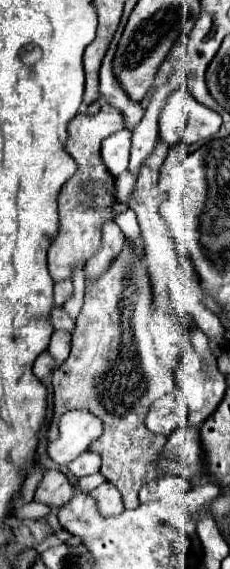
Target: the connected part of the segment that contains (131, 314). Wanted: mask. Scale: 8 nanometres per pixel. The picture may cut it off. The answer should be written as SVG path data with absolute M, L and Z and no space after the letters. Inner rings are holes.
M124 242L122 252L112 260L108 270L98 280L86 282L86 294L84 294L84 306L80 310L80 316L76 320L74 340L72 340L72 352L68 360L52 374L52 388L54 388L54 414L52 422L46 430L46 438L56 438L58 420L68 410L88 410L96 414L96 418L102 420L104 432L98 442L92 442L92 452L100 454L102 458L102 474L108 482L112 482L124 498L126 508L140 506L138 502L138 490L142 484L158 478L156 466L156 454L160 454L166 436L156 436L148 428L144 428L144 418L152 406L152 402L168 392L176 390L176 376L168 368L164 368L156 358L144 356L142 350L136 348L136 330L146 324L152 316L152 286L144 262L144 246L140 244L140 252L134 252L128 242Z

